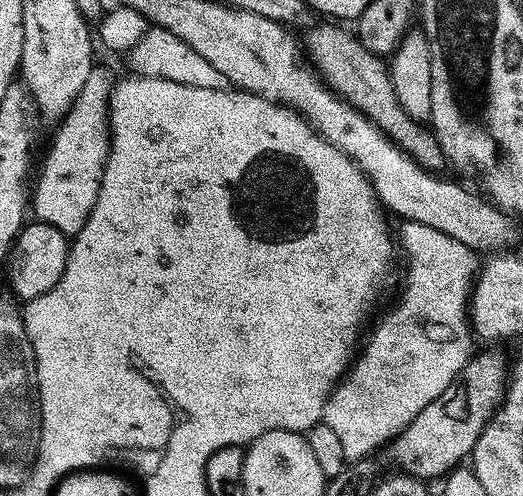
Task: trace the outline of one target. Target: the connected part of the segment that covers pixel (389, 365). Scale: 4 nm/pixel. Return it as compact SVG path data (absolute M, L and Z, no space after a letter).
M405 221L400 226L399 247L405 250L405 259L409 262L409 268L405 271L405 288L401 291L401 304L382 317L365 352L363 347L341 382L329 394L325 406L323 421L335 429L343 445L343 457L347 461L368 460L376 447L385 447L401 431L407 429L421 409L430 405L431 401L435 401L453 384L469 363L473 351L471 349L475 344L467 308L479 270L478 256L467 245L455 241L455 237L447 237L447 233L431 229L431 225Z

